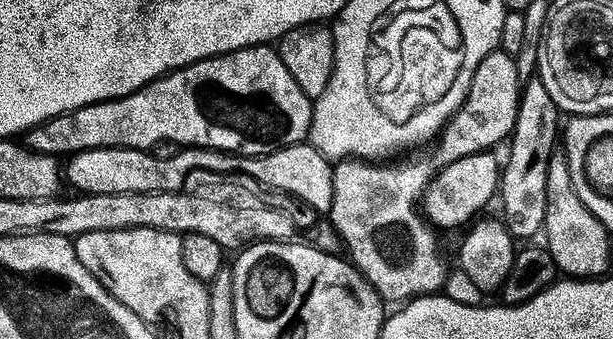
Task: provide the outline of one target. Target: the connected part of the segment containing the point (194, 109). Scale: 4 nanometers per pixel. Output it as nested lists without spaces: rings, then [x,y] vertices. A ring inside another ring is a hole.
[[[271,44],[250,46],[232,54],[219,54],[215,58],[187,66],[184,70],[176,70],[166,78],[149,83],[136,94],[115,102],[93,104],[72,114],[57,116],[27,133],[25,145],[28,150],[38,154],[59,158],[63,154],[74,156],[81,152],[118,146],[125,150],[150,152],[155,145],[171,141],[182,148],[216,149],[241,158],[261,158],[265,154],[284,150],[287,146],[306,143],[311,136],[314,111],[313,100],[301,92],[301,84],[297,84],[289,68],[285,68],[285,60],[281,60],[278,49]]]

